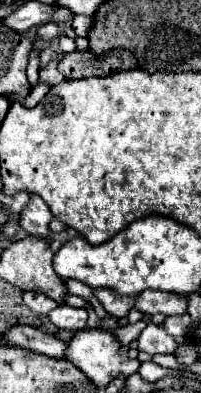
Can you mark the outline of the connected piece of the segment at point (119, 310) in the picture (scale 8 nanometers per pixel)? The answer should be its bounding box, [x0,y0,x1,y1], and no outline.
[93,289,133,319]

